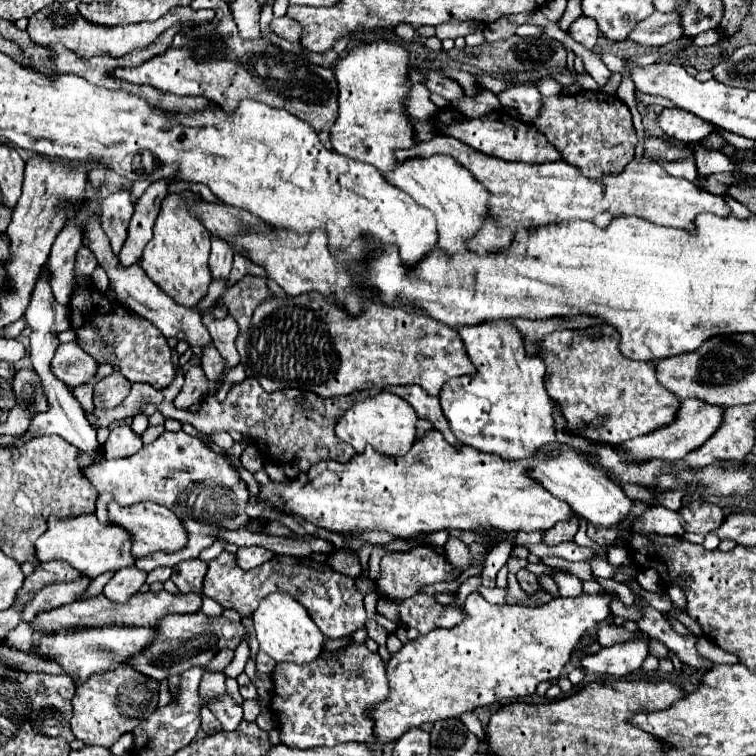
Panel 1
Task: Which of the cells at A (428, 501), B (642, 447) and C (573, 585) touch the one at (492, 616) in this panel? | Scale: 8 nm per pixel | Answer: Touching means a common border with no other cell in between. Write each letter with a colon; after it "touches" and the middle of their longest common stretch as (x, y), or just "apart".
A: apart
B: apart
C: touches (570, 596)

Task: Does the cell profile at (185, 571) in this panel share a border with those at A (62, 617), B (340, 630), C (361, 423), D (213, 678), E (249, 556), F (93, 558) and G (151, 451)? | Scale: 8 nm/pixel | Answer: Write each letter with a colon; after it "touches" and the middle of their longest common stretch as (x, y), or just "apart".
A: touches (191, 591)
B: touches (203, 578)
C: apart
D: apart
E: apart
F: apart
G: touches (183, 560)

